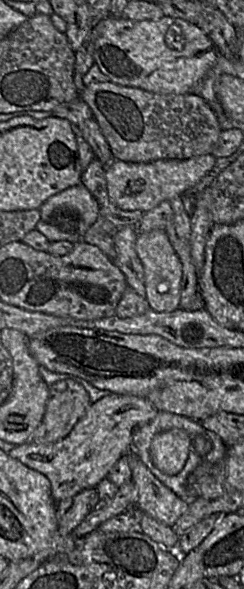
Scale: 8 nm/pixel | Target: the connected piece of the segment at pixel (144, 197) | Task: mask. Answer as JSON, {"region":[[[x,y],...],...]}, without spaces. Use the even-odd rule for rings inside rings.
{"region":[[[212,153],[189,159],[164,159],[145,163],[114,160],[105,168],[108,196],[122,210],[147,212],[164,200],[183,195],[212,169],[215,162]]]}

